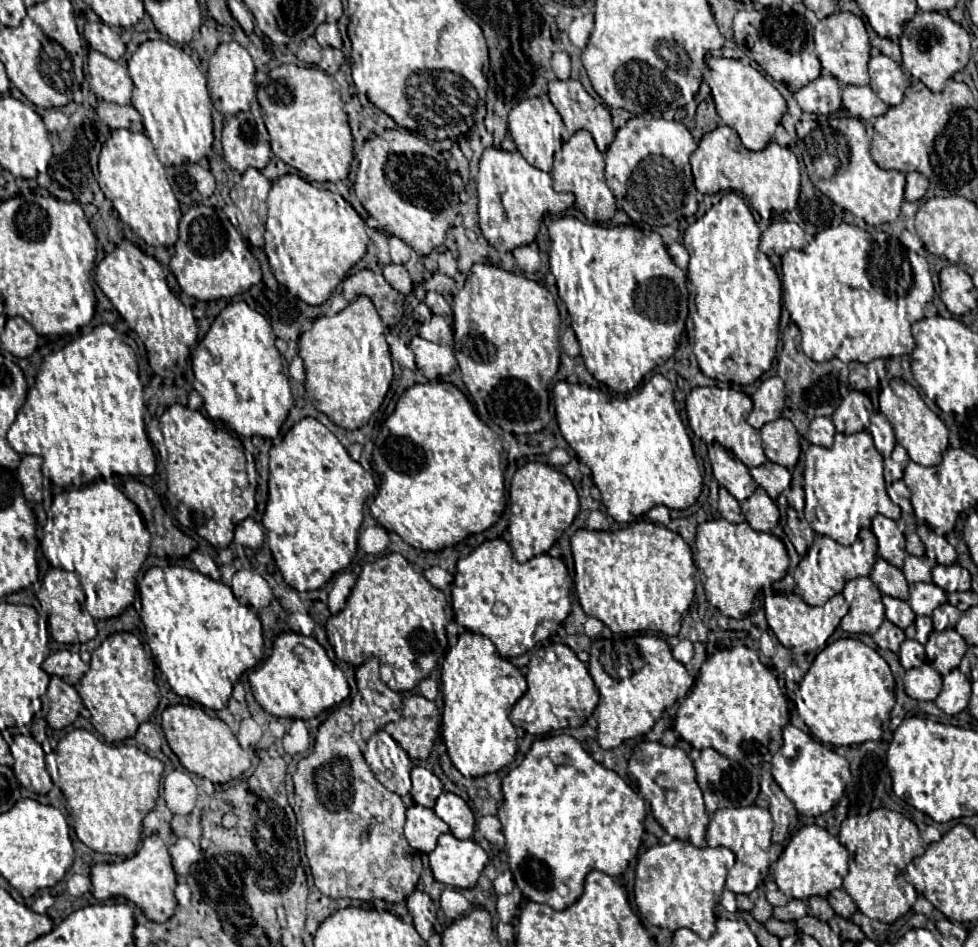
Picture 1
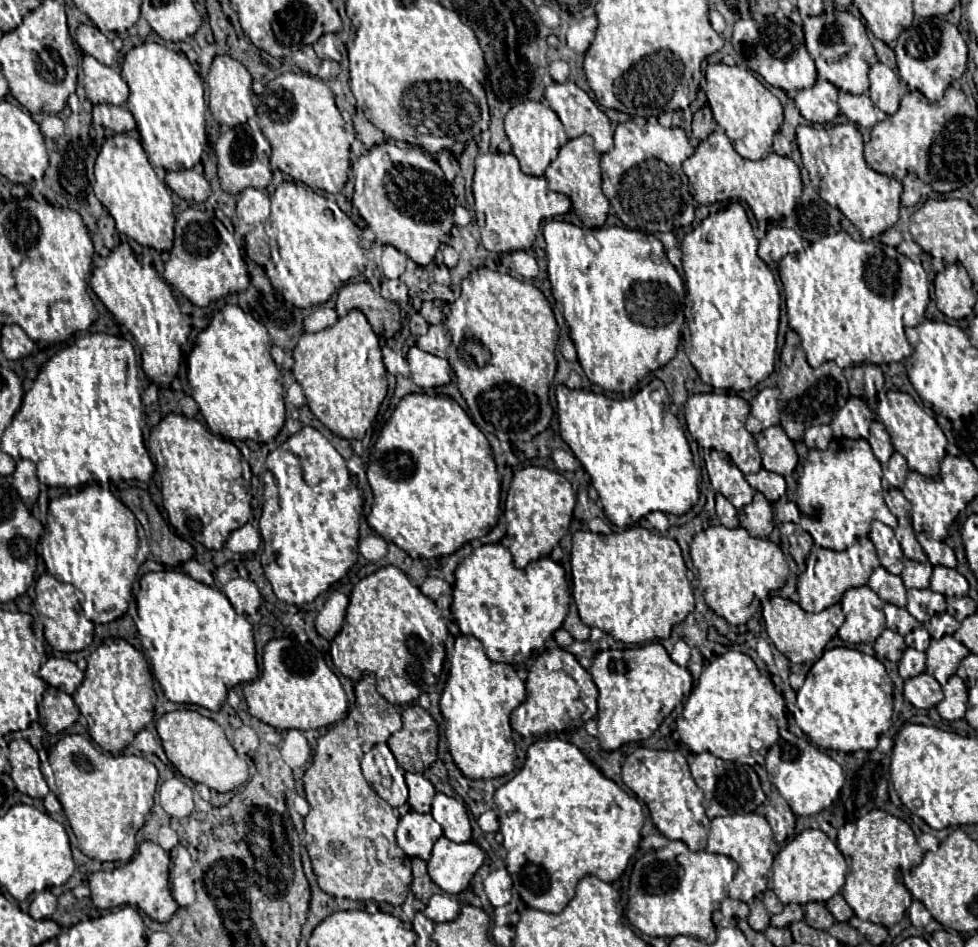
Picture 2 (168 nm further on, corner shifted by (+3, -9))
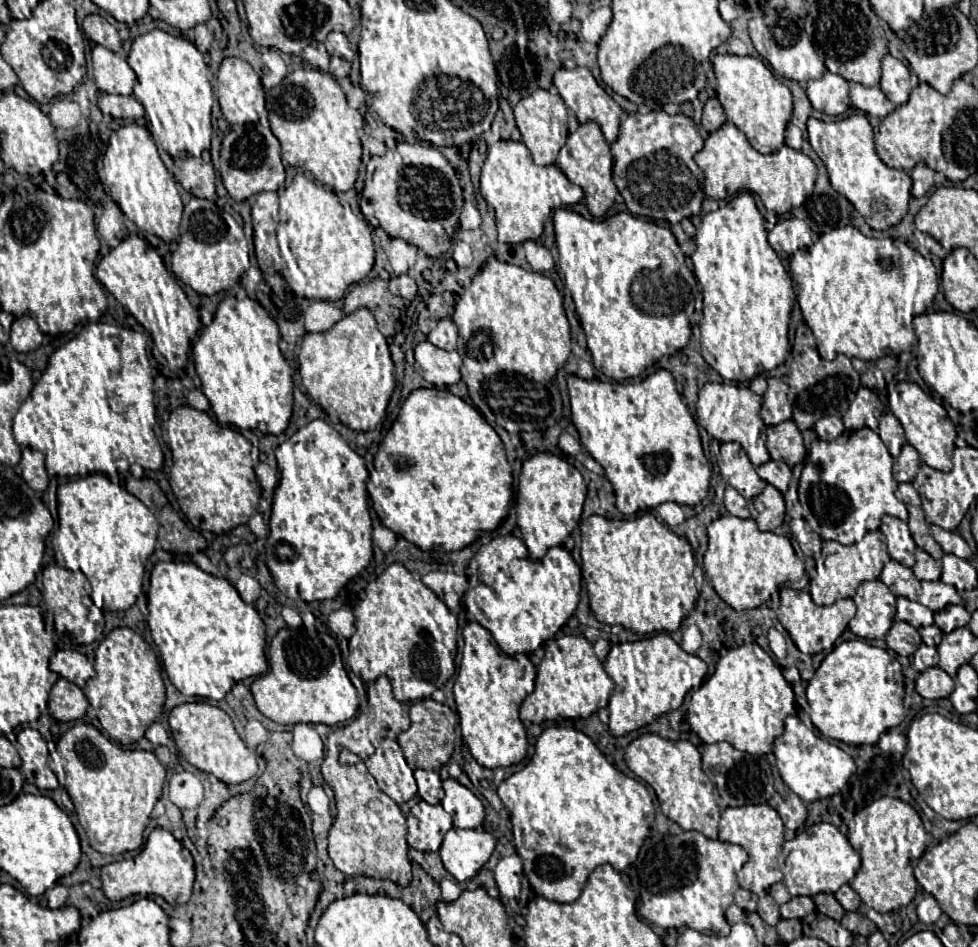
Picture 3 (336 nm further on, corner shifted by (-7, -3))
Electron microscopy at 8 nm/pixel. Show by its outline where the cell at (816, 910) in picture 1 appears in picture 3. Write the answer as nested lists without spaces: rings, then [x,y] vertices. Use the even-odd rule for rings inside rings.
[[[816,894],[814,896],[814,904],[816,904],[816,908],[822,912],[822,914],[826,914],[826,916],[830,916],[830,918],[834,918],[834,920],[842,920],[842,916],[844,916],[844,908],[840,906],[840,902],[834,898],[834,894]]]

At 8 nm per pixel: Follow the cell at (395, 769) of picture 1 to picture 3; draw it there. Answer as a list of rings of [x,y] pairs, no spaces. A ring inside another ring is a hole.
[[[382,740],[376,752],[366,762],[368,772],[376,778],[384,794],[388,794],[396,804],[404,804],[416,794],[416,782],[412,768],[406,764],[402,749],[396,740]]]

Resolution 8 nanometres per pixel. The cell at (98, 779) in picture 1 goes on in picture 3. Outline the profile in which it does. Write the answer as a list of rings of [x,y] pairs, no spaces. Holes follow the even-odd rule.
[[[76,724],[56,743],[56,750],[48,760],[49,768],[56,774],[59,785],[64,787],[74,804],[77,819],[80,820],[90,846],[102,854],[122,854],[142,846],[144,828],[148,826],[150,812],[162,794],[166,770],[152,752],[123,748],[110,742],[100,730],[90,724]]]

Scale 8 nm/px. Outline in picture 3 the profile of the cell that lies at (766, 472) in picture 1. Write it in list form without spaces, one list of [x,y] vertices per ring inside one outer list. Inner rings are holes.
[[[770,460],[770,462],[762,464],[762,466],[758,466],[756,472],[758,472],[758,476],[762,480],[766,480],[772,486],[776,486],[780,492],[788,490],[788,484],[790,484],[790,478],[792,478],[792,470],[784,462]]]

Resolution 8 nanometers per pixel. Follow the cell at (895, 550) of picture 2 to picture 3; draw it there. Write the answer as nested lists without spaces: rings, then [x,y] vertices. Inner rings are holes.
[[[884,516],[880,532],[886,536],[888,542],[888,554],[898,560],[900,564],[912,568],[914,566],[914,550],[916,544],[908,532],[908,524],[894,518],[894,516]]]

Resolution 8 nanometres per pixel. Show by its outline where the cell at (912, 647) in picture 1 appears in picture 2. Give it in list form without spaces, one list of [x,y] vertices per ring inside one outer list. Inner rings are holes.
[[[906,648],[902,660],[898,662],[900,676],[906,680],[906,678],[922,674],[924,668],[926,668],[924,664],[926,664],[926,654],[924,652],[918,652],[916,648]]]

